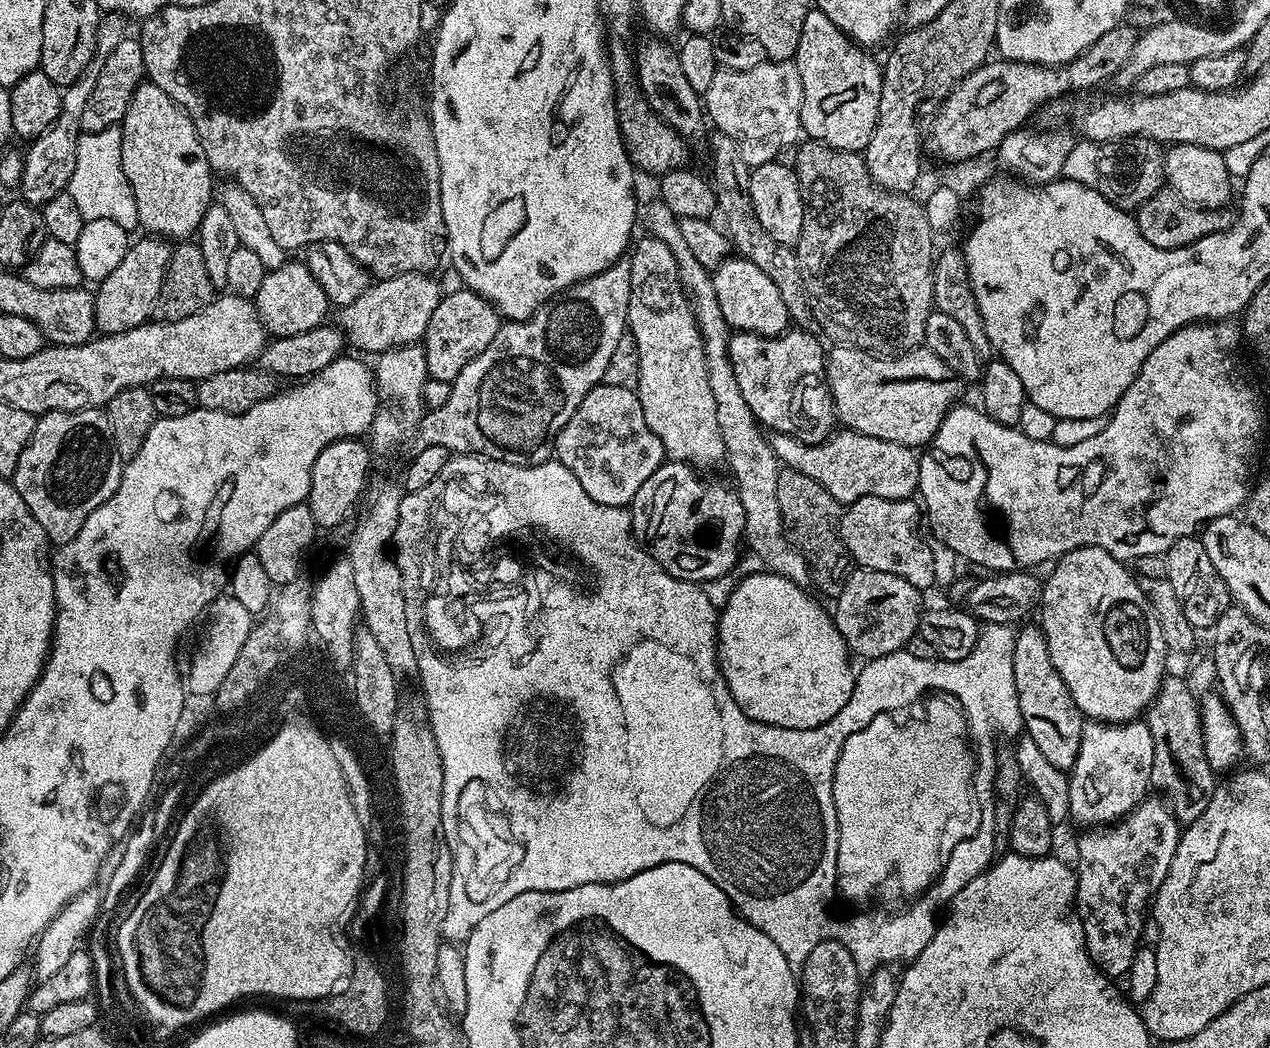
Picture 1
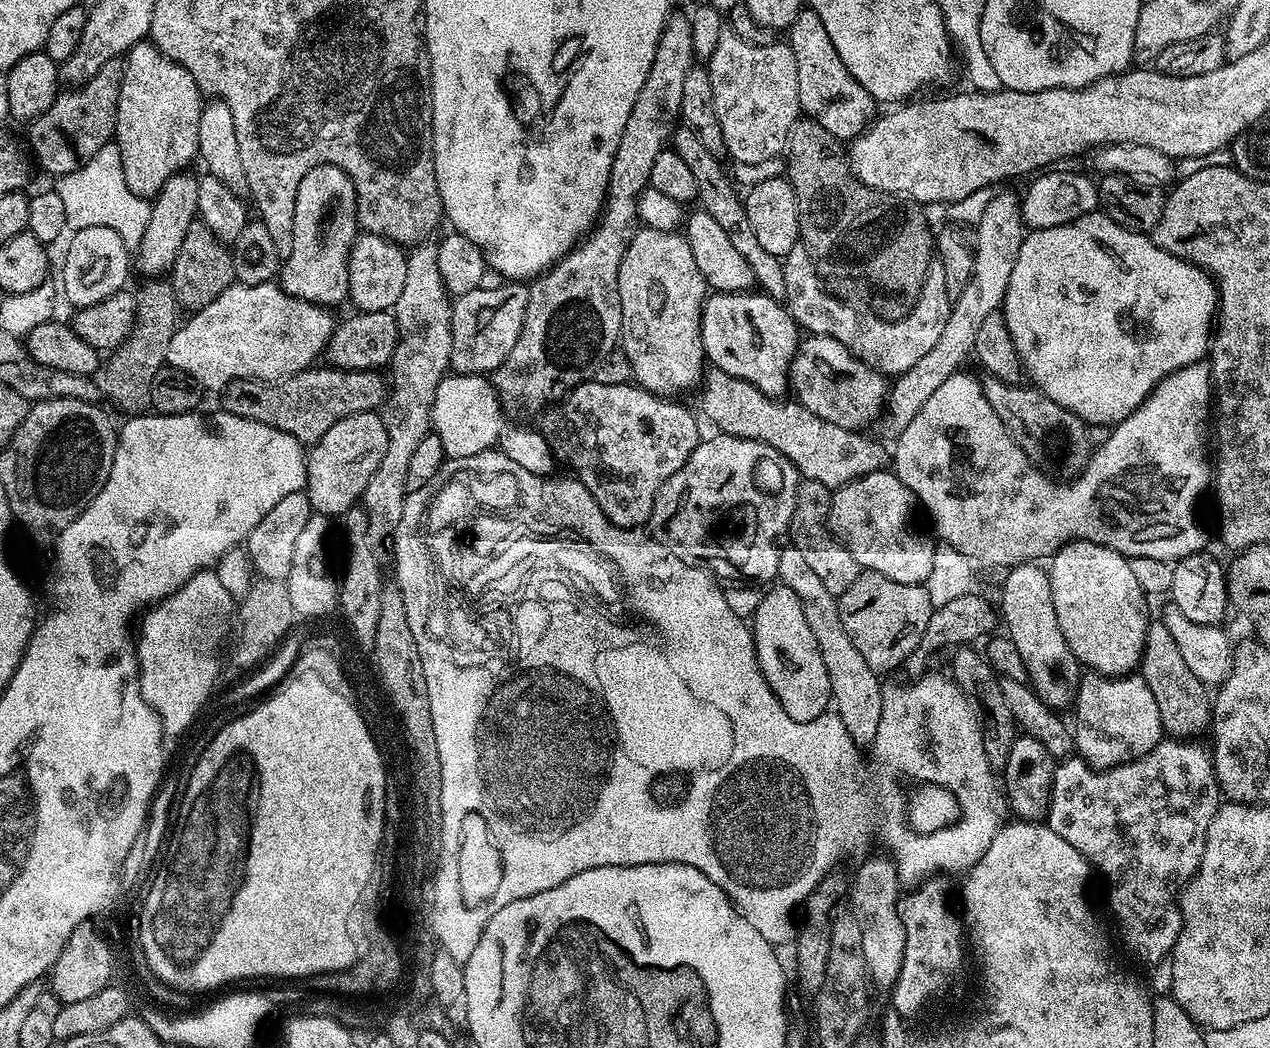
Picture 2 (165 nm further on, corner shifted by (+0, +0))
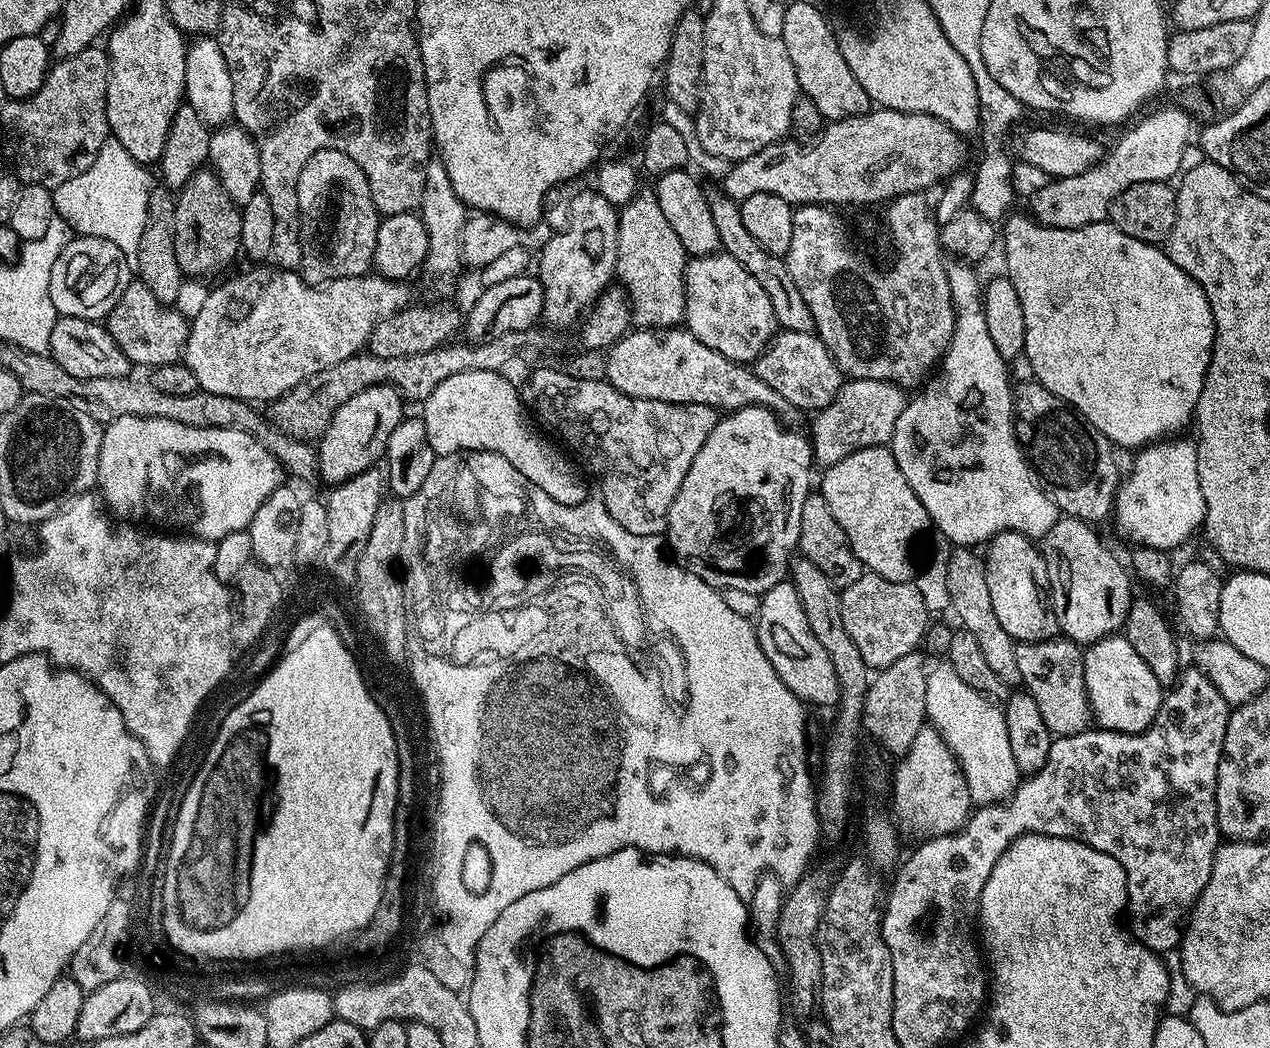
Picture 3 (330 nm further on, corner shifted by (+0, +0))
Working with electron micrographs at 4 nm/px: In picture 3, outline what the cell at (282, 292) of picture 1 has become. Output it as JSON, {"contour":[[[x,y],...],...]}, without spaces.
{"contour":[[[323,148],[310,158],[306,158],[306,166],[302,166],[302,174],[298,174],[296,201],[300,211],[298,221],[298,271],[305,284],[328,284],[338,278],[354,278],[363,276],[373,267],[374,246],[378,242],[378,226],[381,215],[376,210],[376,198],[370,194],[370,186],[366,182],[366,174],[342,150]]]}

